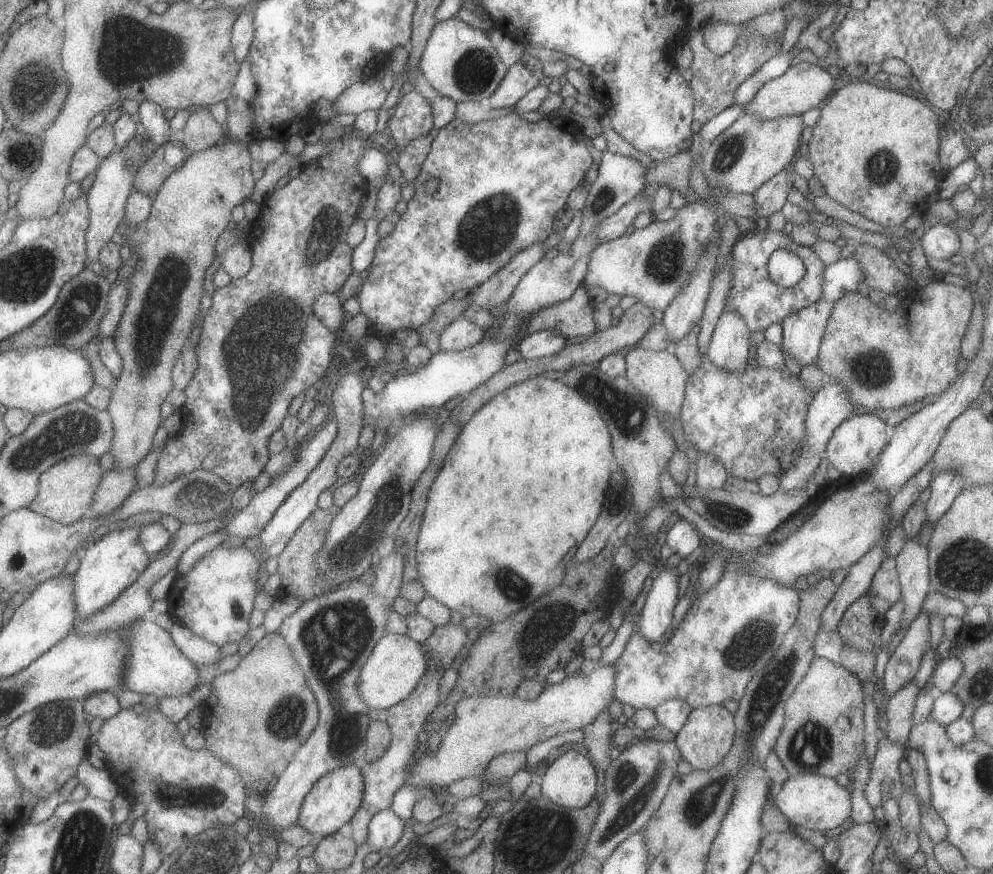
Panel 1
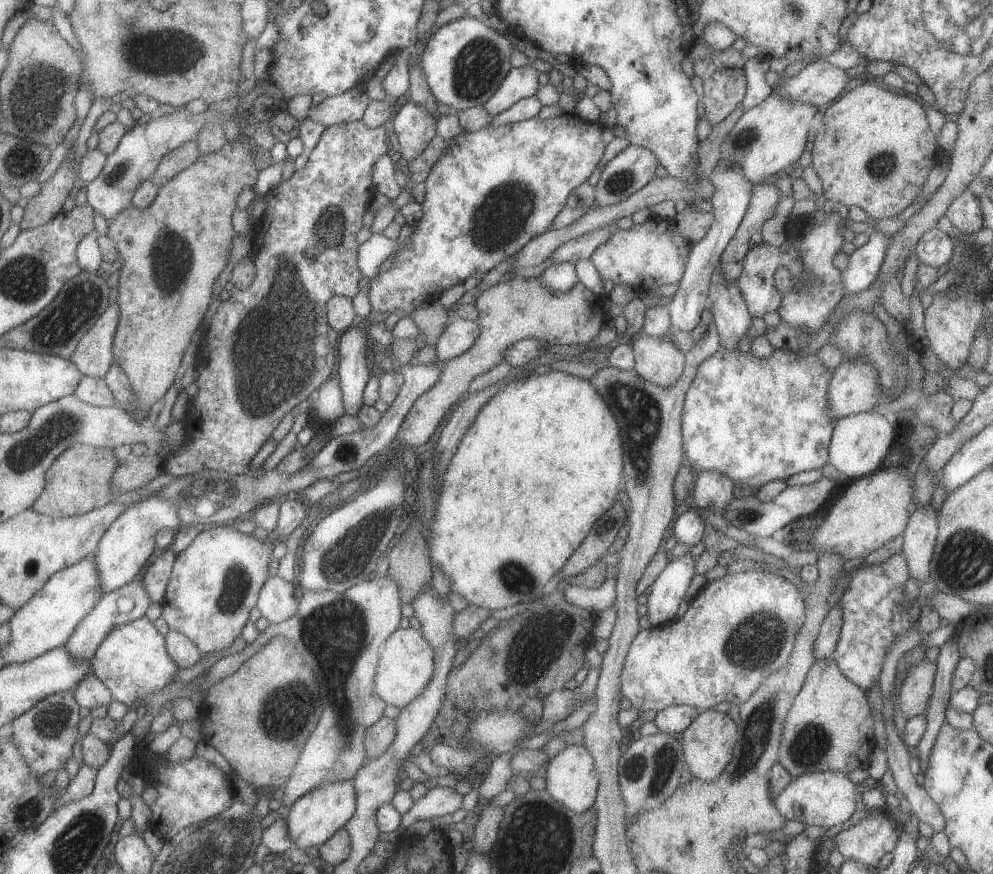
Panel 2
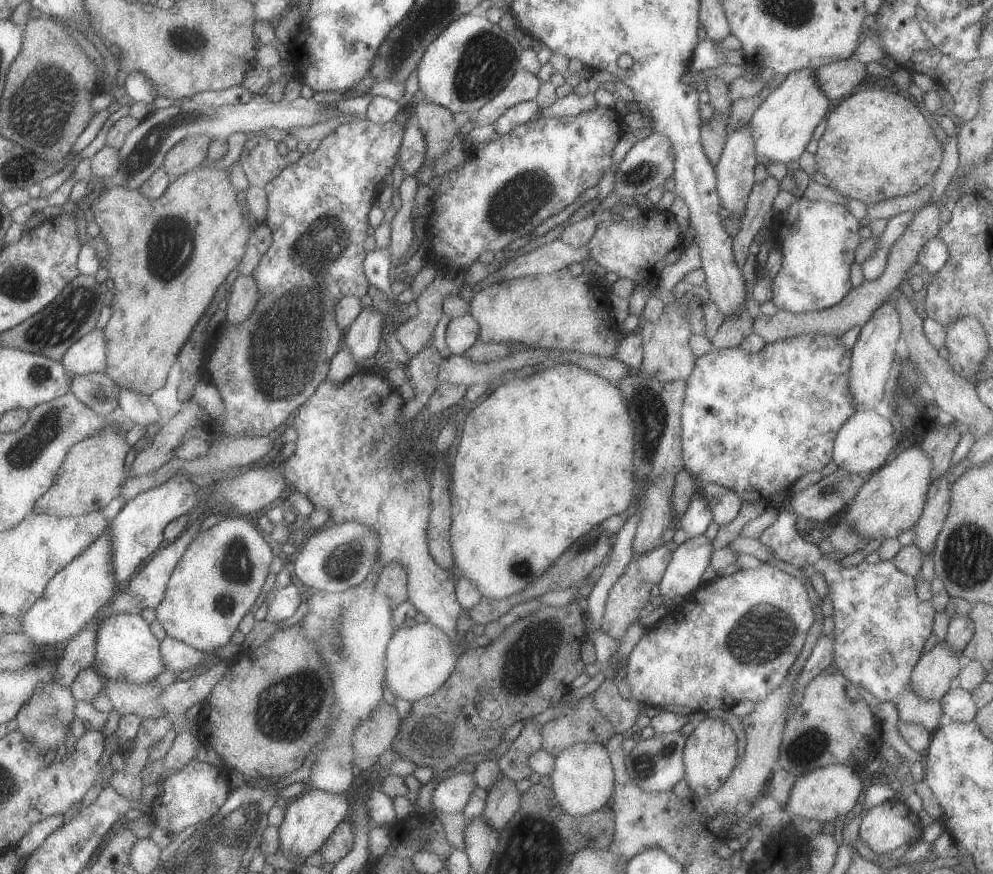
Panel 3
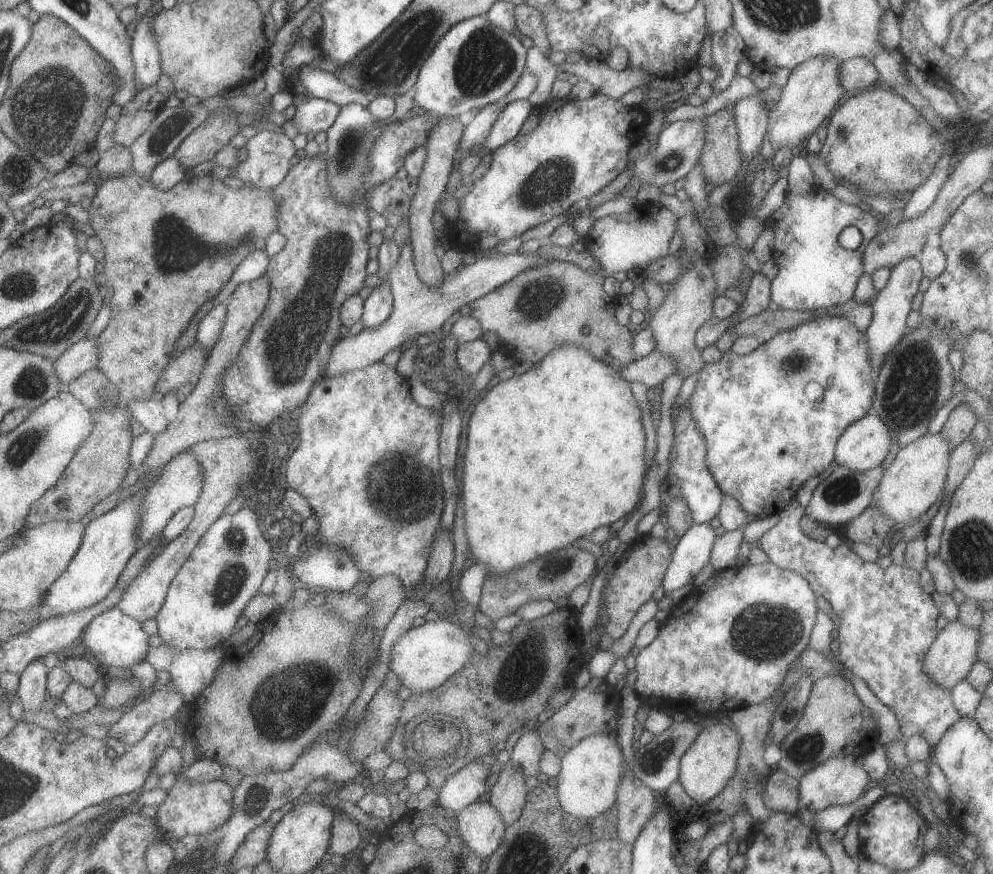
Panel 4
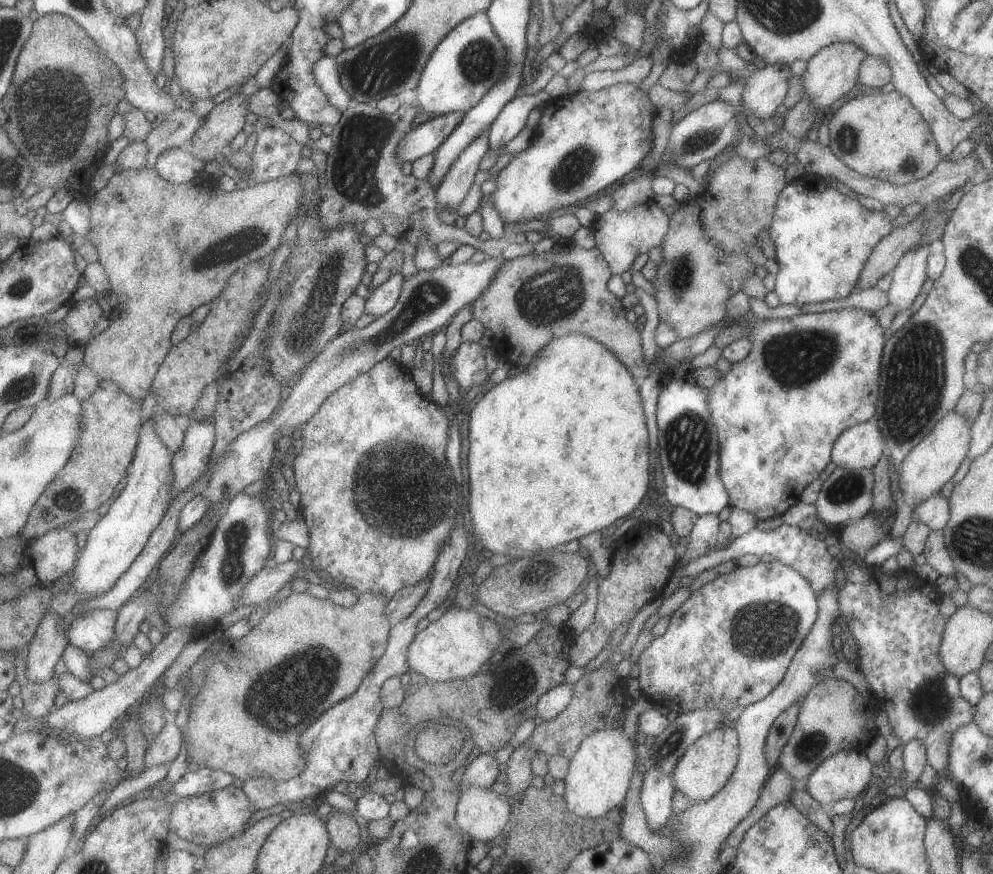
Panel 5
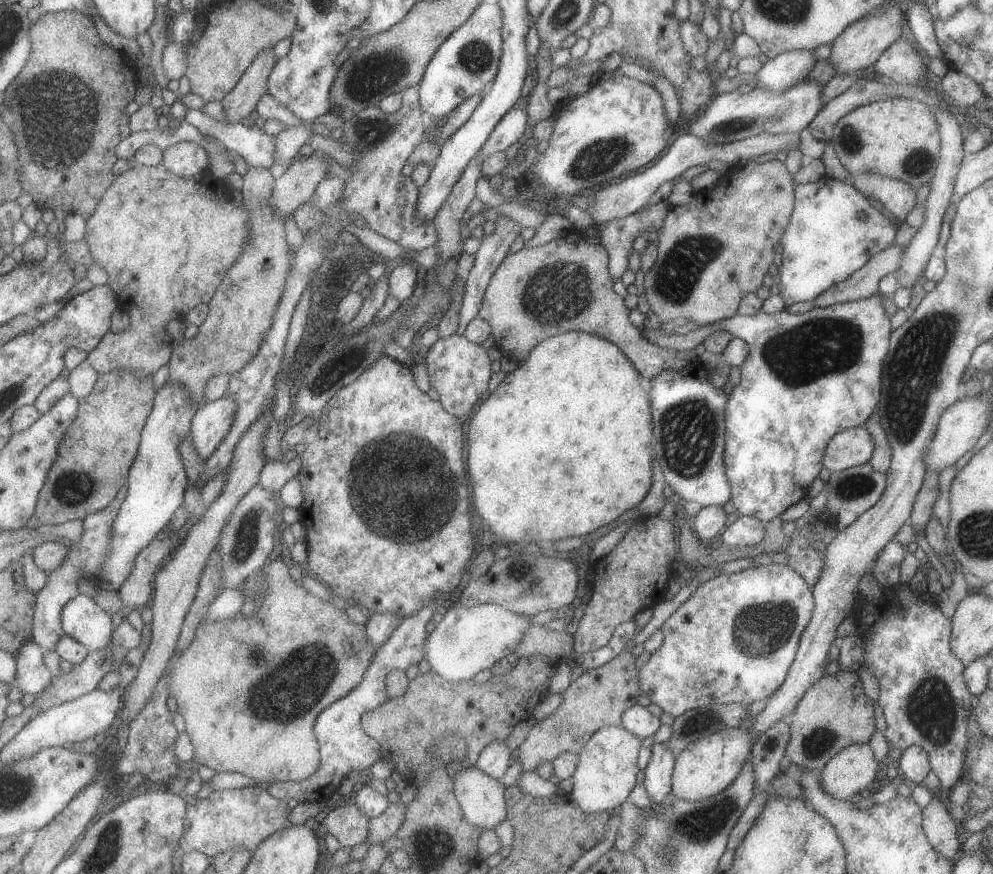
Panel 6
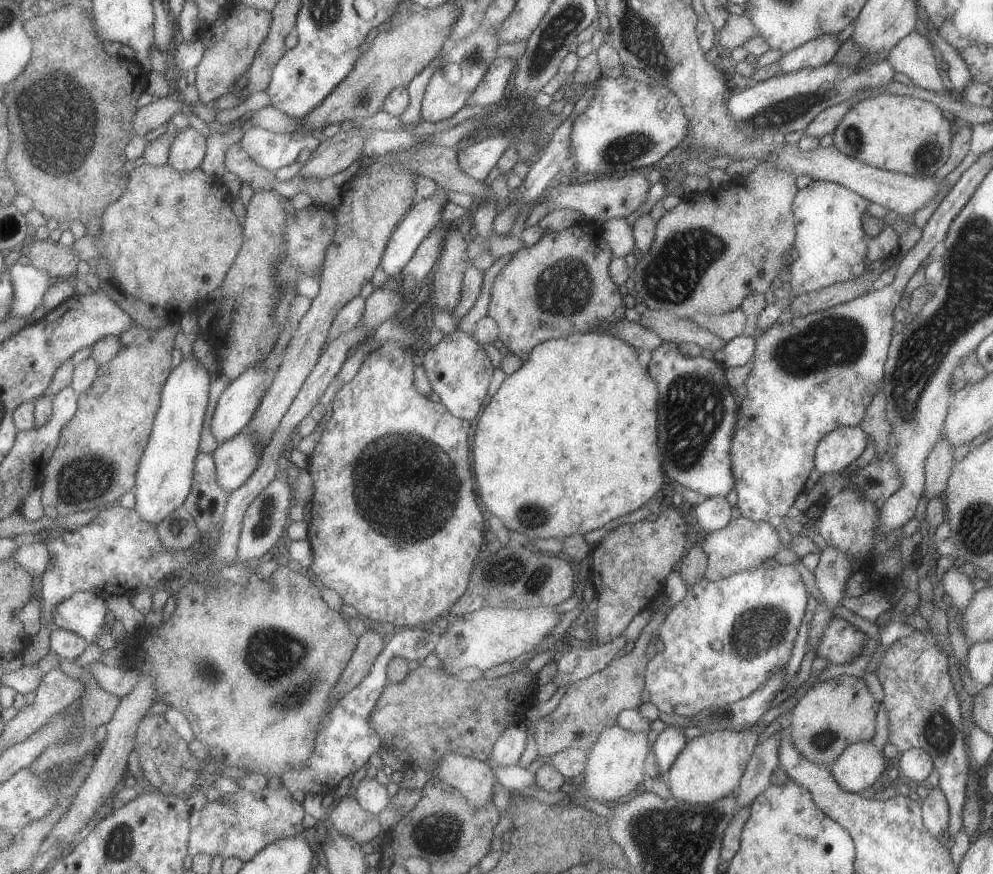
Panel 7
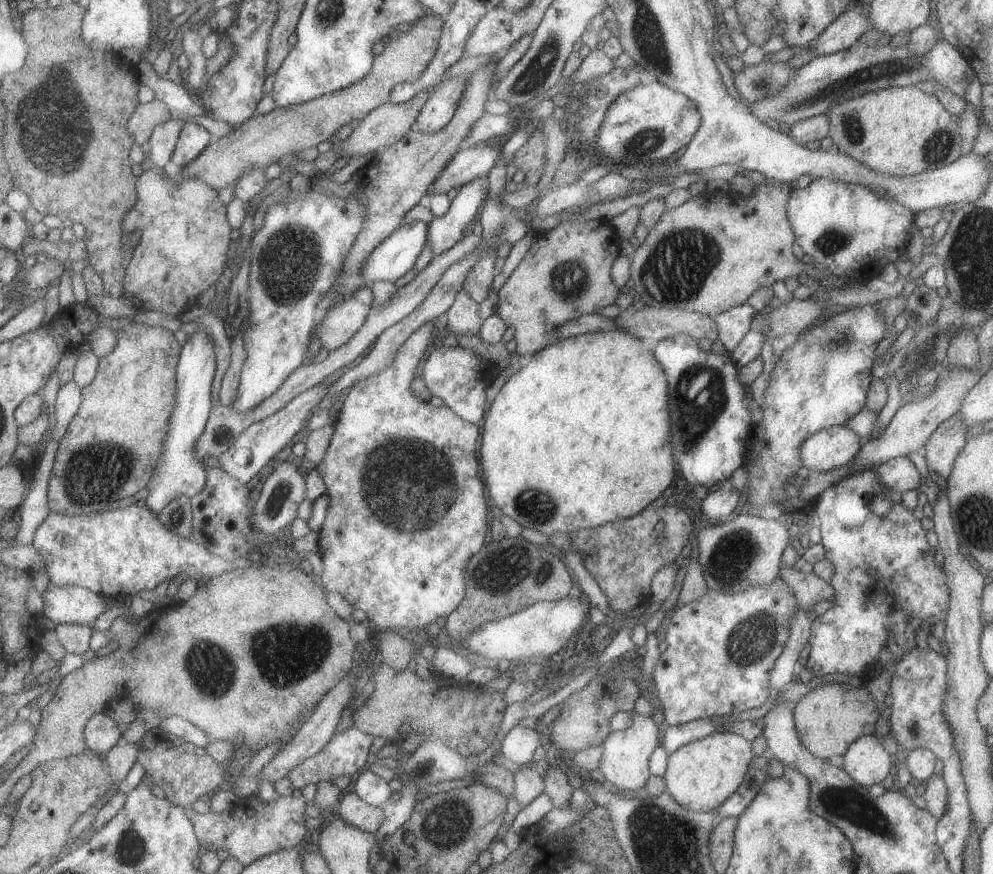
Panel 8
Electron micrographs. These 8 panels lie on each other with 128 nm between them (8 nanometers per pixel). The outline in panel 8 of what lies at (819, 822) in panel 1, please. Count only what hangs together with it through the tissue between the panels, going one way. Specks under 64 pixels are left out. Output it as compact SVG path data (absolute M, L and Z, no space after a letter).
M876 735L858 738L843 755L843 769L860 786L870 787L894 773L895 757Z

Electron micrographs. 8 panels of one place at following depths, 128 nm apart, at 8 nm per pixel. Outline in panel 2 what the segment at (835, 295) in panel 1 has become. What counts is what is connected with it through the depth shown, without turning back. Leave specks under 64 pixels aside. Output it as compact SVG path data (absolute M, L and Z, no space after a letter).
M875 227L870 241L850 254L847 268L841 271L844 296L866 291L876 282L890 242L890 235Z

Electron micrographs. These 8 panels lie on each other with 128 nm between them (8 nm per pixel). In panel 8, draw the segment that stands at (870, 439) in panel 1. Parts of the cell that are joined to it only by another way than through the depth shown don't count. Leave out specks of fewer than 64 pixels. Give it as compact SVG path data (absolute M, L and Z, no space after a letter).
M848 426L818 430L800 446L802 466L816 472L836 470L848 464L861 449L861 438Z

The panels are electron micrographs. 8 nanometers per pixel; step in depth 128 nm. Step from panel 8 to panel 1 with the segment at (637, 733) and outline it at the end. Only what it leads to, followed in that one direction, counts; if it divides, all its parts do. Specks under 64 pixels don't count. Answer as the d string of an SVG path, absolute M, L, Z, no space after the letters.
M582 747L560 755L541 779L544 795L564 807L587 807L598 795L598 773Z

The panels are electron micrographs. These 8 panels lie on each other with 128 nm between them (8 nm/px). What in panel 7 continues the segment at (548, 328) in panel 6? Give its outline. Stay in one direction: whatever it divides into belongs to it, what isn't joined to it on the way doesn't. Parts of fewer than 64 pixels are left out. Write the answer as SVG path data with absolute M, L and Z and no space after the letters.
M586 222L579 224L573 224L563 231L547 231L543 234L542 239L530 248L525 248L518 251L513 259L499 272L495 284L493 286L493 299L490 305L489 314L492 315L498 324L501 326L500 339L506 347L509 347L511 352L516 353L522 360L528 361L532 358L532 353L536 347L545 342L551 340L568 338L573 334L588 333L592 331L592 328L604 324L604 322L616 322L616 320L622 320L624 318L624 312L626 312L626 306L622 302L622 294L618 290L615 281L612 280L610 266L612 262L612 248L608 246L608 242L604 240L600 230L591 228Z

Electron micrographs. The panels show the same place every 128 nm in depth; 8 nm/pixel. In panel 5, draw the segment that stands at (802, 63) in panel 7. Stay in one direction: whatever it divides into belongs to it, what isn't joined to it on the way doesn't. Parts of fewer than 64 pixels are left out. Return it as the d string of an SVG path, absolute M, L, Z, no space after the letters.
M768 64L747 74L741 100L758 118L766 120L784 105L790 88L790 64Z

